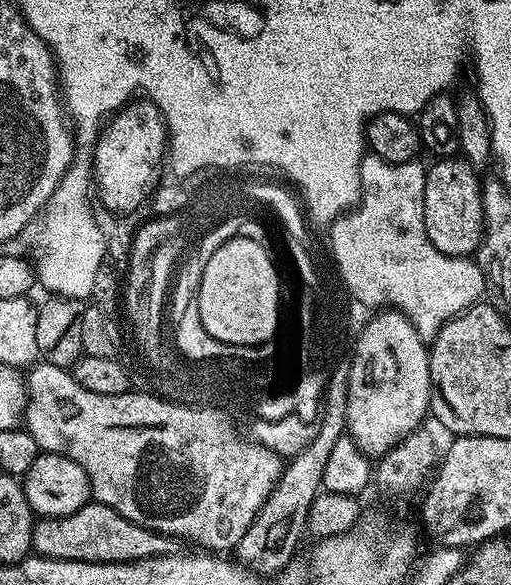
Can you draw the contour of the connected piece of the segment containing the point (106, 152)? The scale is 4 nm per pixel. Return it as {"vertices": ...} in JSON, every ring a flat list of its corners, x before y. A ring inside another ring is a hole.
{"vertices":[[138,97,134,106,120,107,104,123,103,129,95,138,91,171,95,198,97,196,107,209,114,210,118,216,124,216,132,206,136,206,139,185,150,183,155,178,161,141,167,137,165,115,157,111,155,106,148,97]]}

